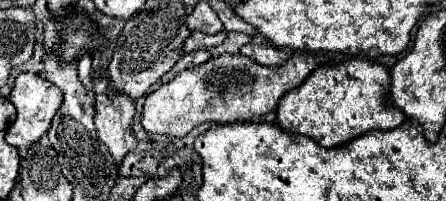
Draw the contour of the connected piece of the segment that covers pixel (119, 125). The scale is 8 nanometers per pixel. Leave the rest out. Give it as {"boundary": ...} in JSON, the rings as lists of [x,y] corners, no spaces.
{"boundary":[[[101,71],[101,77],[95,79],[95,93],[97,93],[97,105],[95,105],[95,127],[99,141],[103,141],[109,149],[109,153],[115,159],[115,165],[121,165],[125,155],[137,147],[135,133],[131,131],[131,123],[135,117],[135,105],[125,95],[107,97],[107,79],[105,71]]]}

